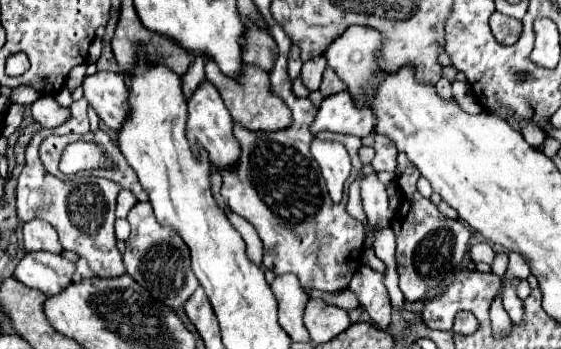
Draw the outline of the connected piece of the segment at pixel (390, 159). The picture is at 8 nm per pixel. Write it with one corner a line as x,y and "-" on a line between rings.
375,135
375,159
371,161
373,169
379,171
395,171
397,167
397,147
393,145
393,141
385,135

